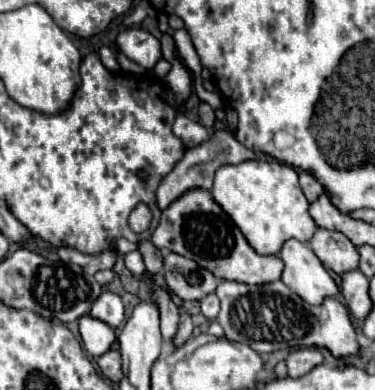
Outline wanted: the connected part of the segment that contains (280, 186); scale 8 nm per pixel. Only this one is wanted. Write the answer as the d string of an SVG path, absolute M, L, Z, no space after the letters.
M249 159L239 165L223 165L215 173L211 195L235 221L249 245L263 255L277 255L283 241L291 237L309 241L317 229L309 217L309 201L299 187L297 171L285 163Z

